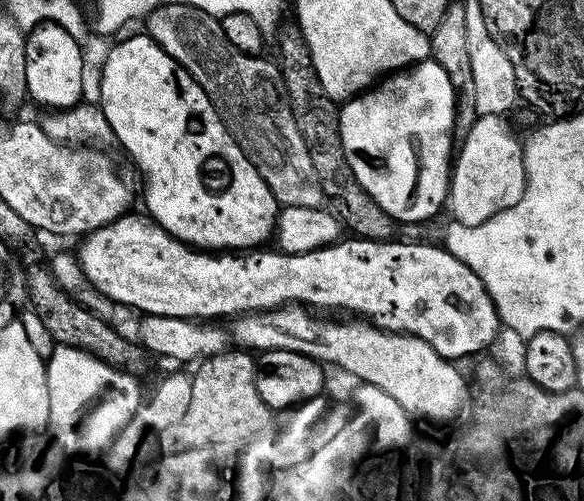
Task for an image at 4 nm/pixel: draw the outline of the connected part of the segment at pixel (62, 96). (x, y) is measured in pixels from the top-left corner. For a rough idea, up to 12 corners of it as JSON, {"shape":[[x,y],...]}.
{"shape":[[53,22],[25,37],[25,89],[41,105],[80,102],[80,42]]}

